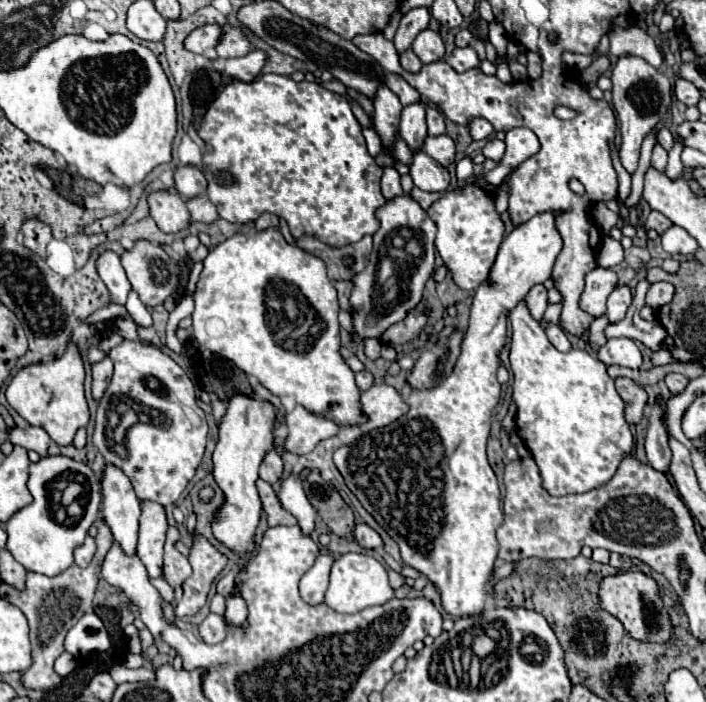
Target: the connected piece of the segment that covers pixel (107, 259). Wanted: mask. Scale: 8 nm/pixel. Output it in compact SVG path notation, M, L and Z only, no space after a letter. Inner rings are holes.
M106 251L106 253L102 253L98 257L96 267L98 267L100 279L106 283L108 291L110 291L110 303L124 305L132 285L130 285L126 273L124 273L120 257L116 253L112 253L112 251Z

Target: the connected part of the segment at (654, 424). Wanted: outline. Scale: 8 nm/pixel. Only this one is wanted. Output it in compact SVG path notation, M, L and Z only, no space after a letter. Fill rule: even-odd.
M662 395L656 397L656 403L650 409L648 421L650 421L648 433L646 433L646 455L648 455L648 463L656 471L668 475L670 473L672 451L668 447L670 433L666 431L666 425L664 425L664 399L662 399Z

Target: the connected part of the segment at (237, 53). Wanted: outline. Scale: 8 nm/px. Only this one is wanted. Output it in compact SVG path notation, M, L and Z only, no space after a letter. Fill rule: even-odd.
M230 27L224 35L222 41L218 43L216 51L220 59L230 59L230 57L244 57L246 53L250 53L252 45L246 37L246 33L240 27Z

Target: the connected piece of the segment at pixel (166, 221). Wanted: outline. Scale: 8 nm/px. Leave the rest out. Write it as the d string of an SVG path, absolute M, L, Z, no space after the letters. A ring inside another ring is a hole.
M158 191L148 195L148 203L152 219L164 233L180 233L192 223L190 211L186 211L186 201L182 201L180 195Z

